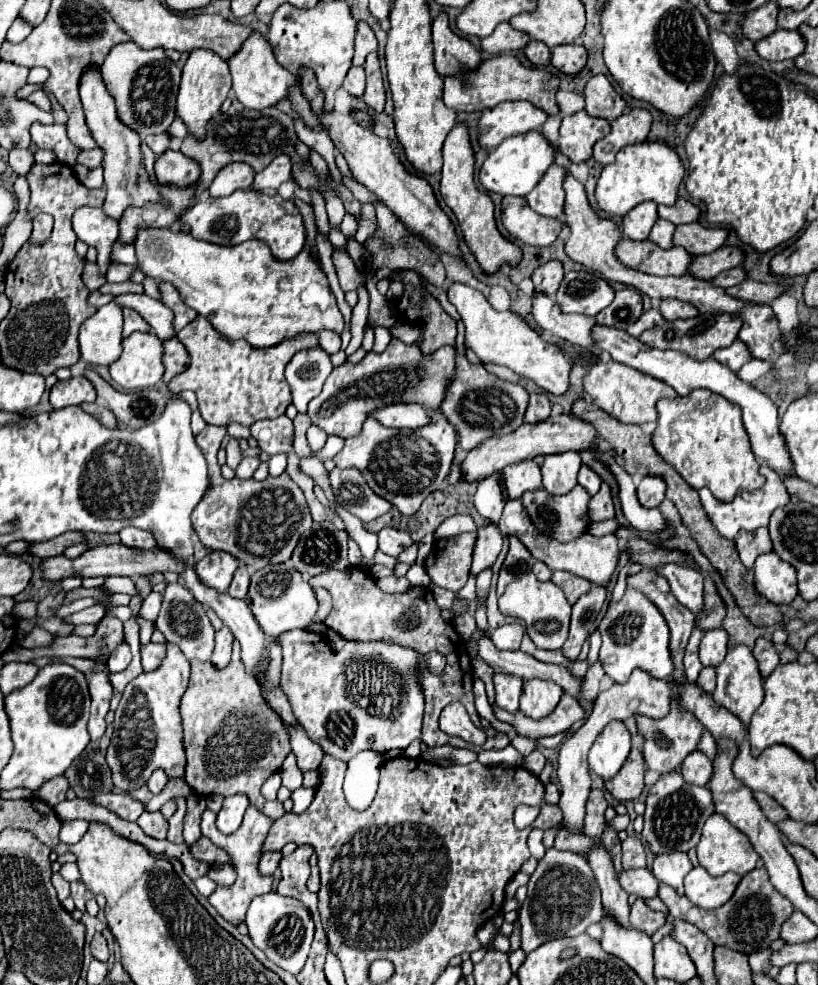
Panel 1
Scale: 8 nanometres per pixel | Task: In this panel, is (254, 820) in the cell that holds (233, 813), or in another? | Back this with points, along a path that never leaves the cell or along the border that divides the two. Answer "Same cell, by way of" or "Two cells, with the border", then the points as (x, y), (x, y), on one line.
Two cells, with the border (216, 814), (216, 825), (220, 833), (229, 835), (240, 828), (245, 812), (250, 805)

